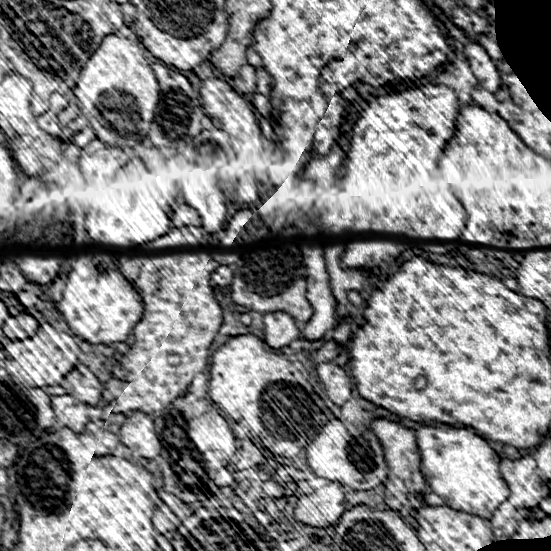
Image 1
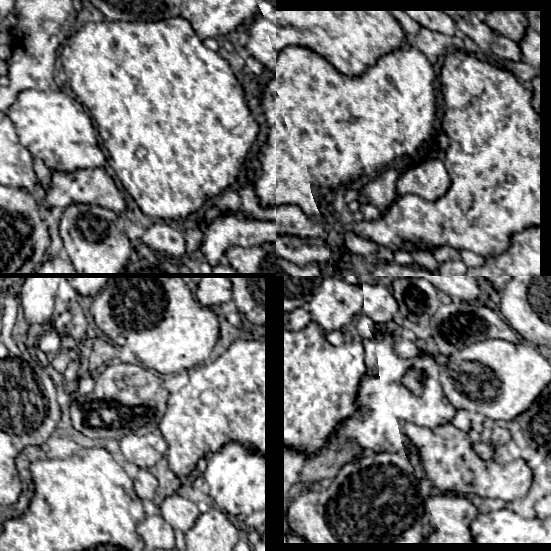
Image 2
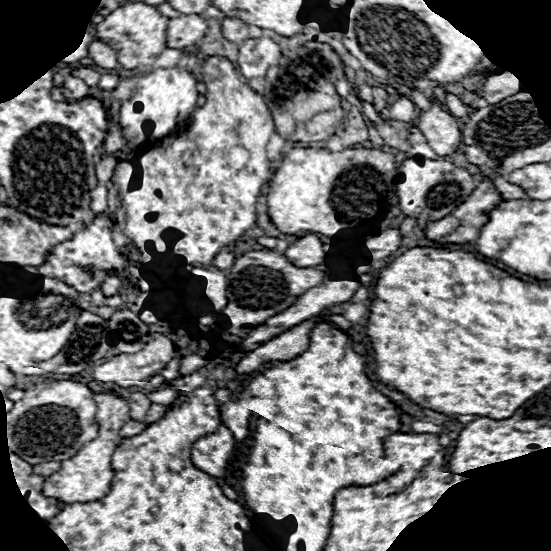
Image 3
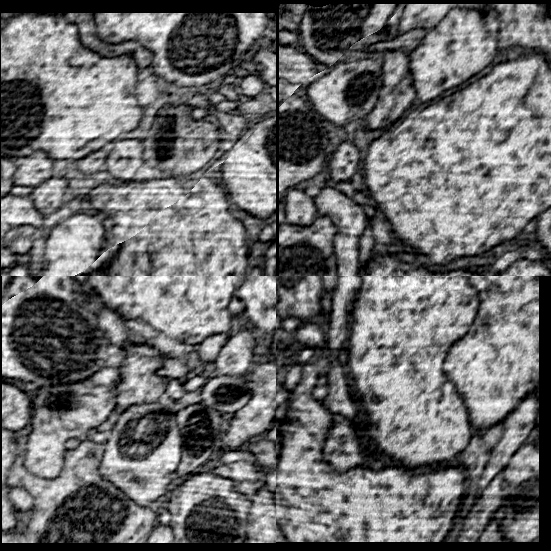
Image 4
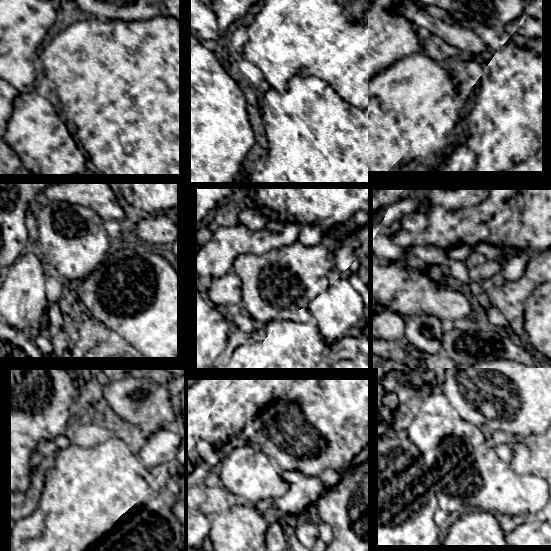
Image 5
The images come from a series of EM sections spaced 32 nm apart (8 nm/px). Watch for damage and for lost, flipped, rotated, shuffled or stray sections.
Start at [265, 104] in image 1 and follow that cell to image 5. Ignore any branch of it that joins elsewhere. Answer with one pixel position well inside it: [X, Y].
[458, 269]

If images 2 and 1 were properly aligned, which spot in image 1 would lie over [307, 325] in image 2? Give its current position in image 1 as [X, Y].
[213, 270]

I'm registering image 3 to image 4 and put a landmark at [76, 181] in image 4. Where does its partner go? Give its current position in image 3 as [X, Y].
[211, 36]

